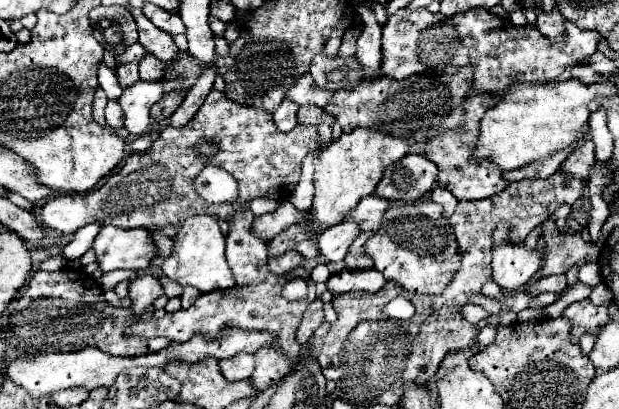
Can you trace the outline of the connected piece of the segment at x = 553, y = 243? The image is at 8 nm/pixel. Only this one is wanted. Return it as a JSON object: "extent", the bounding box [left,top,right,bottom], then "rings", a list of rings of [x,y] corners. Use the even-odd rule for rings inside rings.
{"extent":[541,234,602,276],"rings":[[[555,234],[543,236],[549,252],[543,258],[541,276],[565,274],[571,266],[587,262],[598,262],[602,246],[587,244],[575,234]]]}

